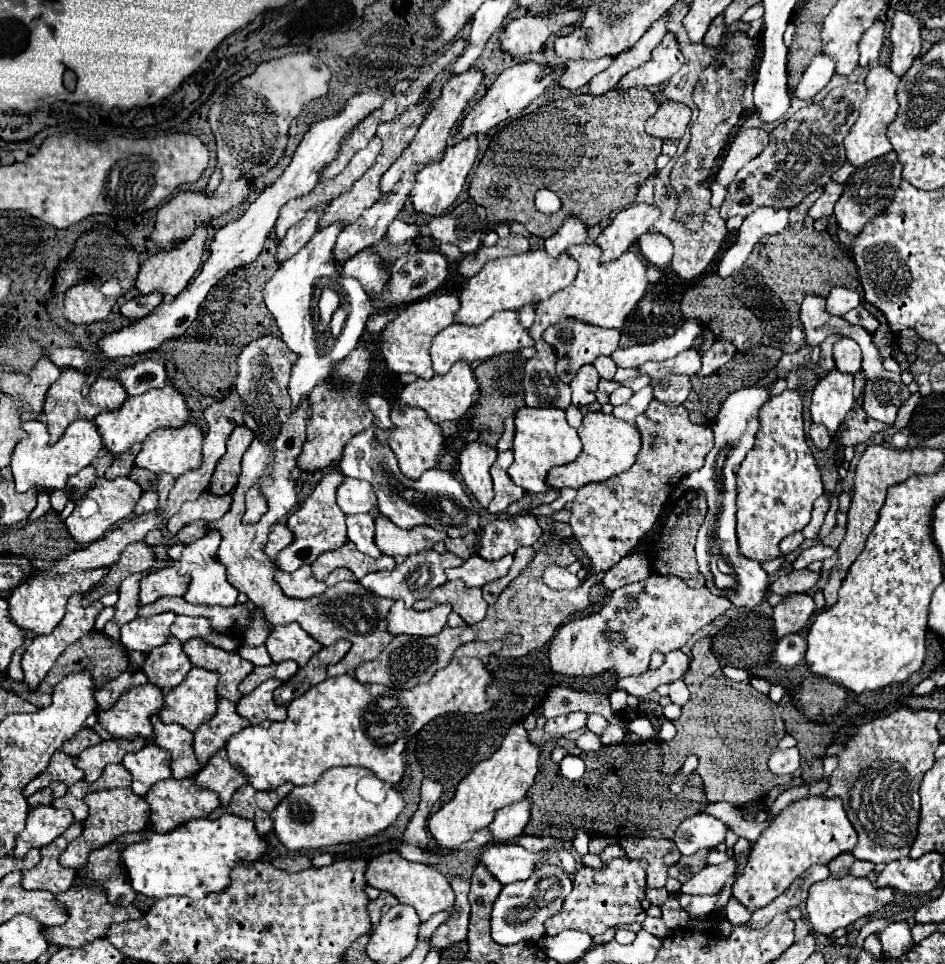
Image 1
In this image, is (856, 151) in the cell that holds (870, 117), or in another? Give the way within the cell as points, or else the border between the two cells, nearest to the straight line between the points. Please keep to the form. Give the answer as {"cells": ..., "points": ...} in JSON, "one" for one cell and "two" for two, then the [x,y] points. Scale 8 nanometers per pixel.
{"cells":"one","points":[[861,139]]}

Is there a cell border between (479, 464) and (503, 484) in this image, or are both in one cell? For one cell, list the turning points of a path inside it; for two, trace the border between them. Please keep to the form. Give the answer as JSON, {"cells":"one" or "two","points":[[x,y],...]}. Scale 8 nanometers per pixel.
{"cells":"two","points":[[487,509],[489,503],[491,503],[494,497],[494,483],[492,482],[490,468],[491,465],[493,465],[493,463],[497,460],[498,452]]}

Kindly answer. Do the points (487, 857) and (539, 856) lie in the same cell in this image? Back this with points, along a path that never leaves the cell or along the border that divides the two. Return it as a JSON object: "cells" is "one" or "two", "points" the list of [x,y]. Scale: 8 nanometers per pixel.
{"cells":"one","points":[[524,864]]}

